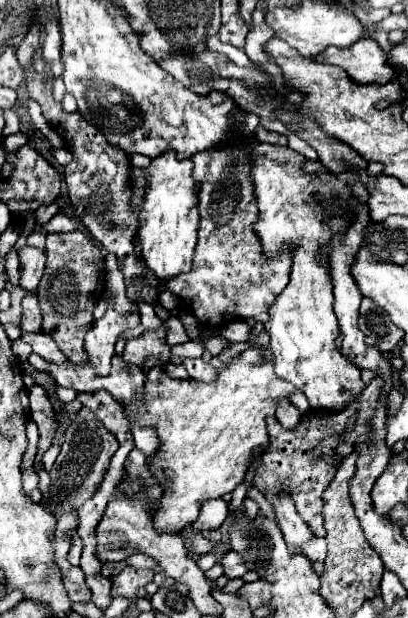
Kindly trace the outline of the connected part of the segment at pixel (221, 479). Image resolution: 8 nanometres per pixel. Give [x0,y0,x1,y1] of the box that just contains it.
[139,347,295,533]

